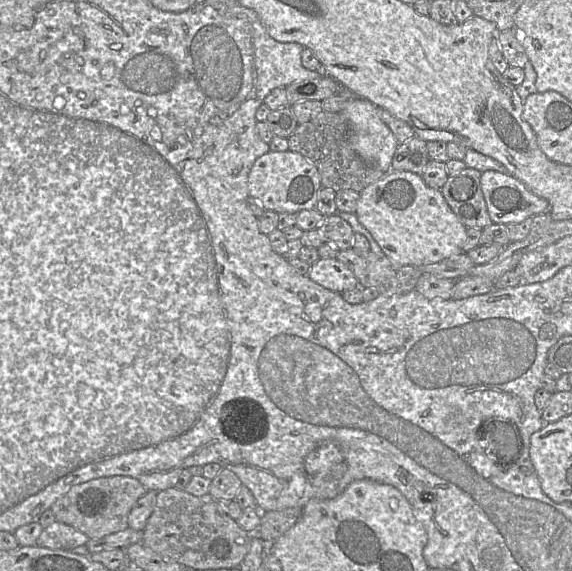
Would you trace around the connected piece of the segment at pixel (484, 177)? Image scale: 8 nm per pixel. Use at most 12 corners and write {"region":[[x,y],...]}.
{"region":[[510,174],[480,184],[493,223],[549,213],[549,203]]}

